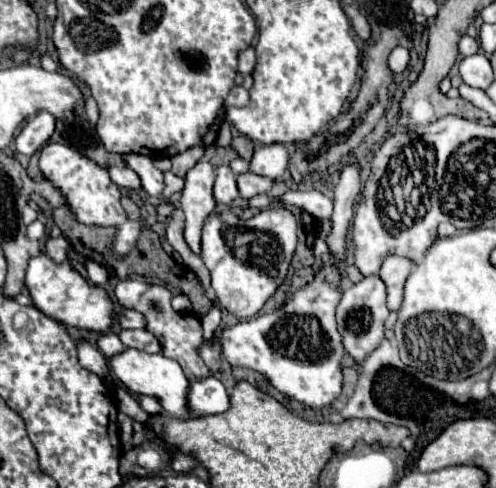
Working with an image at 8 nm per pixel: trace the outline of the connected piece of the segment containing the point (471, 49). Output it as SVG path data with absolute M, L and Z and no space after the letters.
M465 34L465 36L461 38L461 42L459 42L459 52L461 52L461 56L477 54L477 52L479 52L479 44L477 44L477 40Z

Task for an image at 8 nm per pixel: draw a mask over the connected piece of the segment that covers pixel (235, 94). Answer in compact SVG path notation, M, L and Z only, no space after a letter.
M233 86L227 96L227 106L247 106L249 104L249 92L243 86Z

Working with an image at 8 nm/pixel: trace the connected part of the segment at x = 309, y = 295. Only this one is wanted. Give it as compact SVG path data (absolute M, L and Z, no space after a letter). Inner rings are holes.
M321 266L313 282L307 282L297 292L293 292L293 296L287 300L283 308L271 314L263 314L263 316L245 320L241 324L235 324L233 328L223 330L221 336L215 336L213 340L221 346L221 352L231 366L251 368L263 374L269 380L269 384L275 386L281 394L295 398L297 402L309 408L321 410L329 406L341 394L341 386L343 386L345 348L343 348L341 334L337 330L337 320L335 320L335 308L337 308L337 302L341 300L339 286L341 286L339 266Z

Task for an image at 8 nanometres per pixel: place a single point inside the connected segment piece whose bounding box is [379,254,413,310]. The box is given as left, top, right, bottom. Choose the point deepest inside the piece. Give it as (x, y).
(394, 272)

